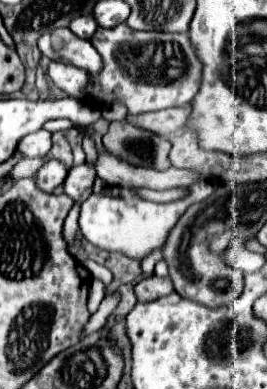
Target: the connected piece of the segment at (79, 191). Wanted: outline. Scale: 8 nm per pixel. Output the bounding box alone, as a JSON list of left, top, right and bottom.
[64,163,96,203]

